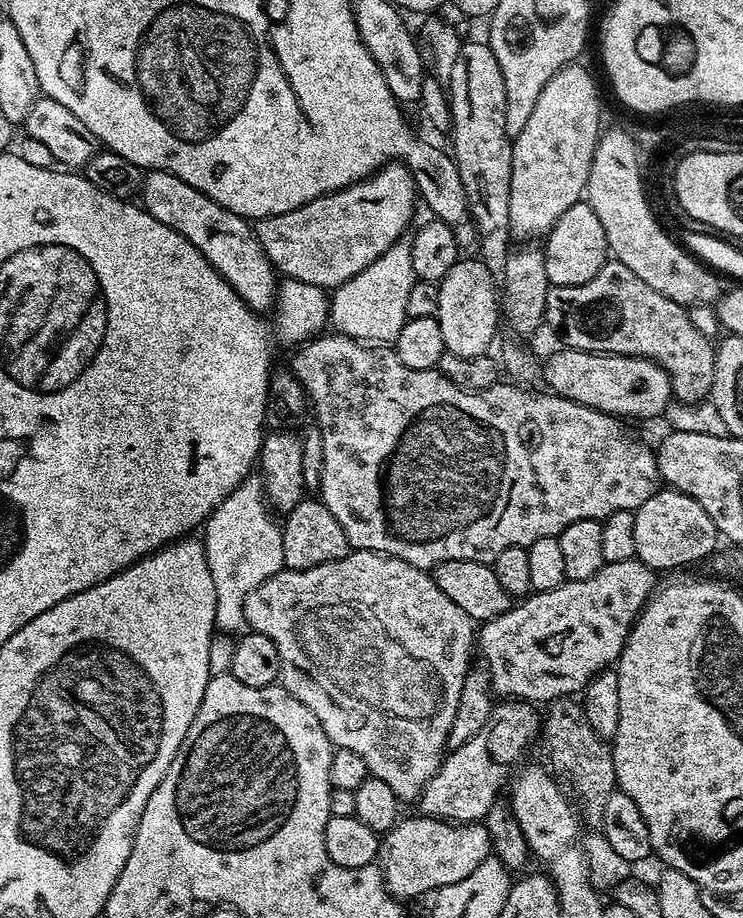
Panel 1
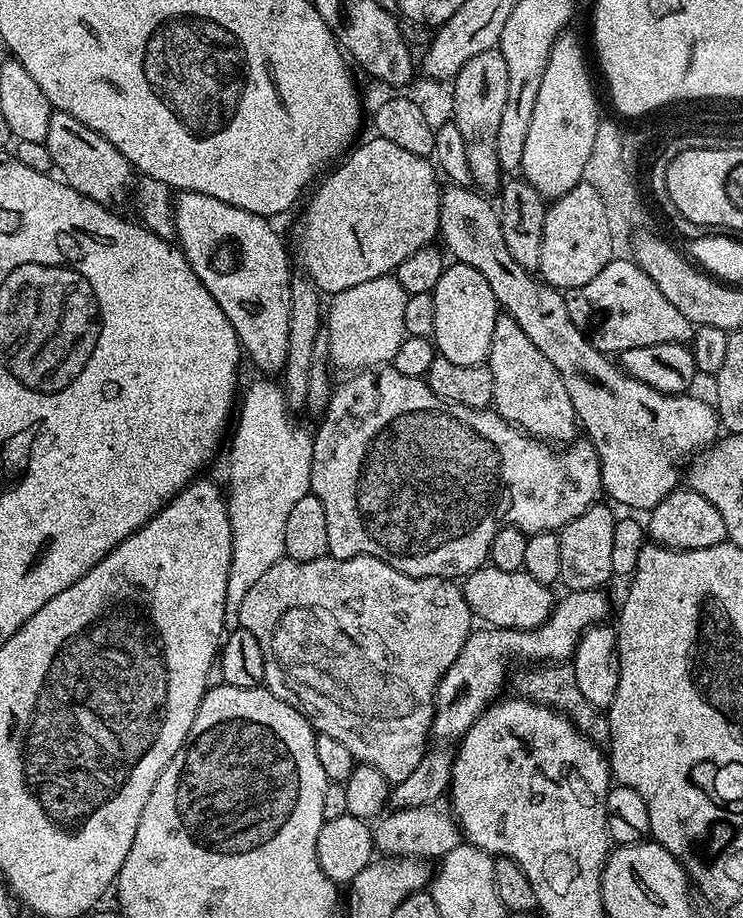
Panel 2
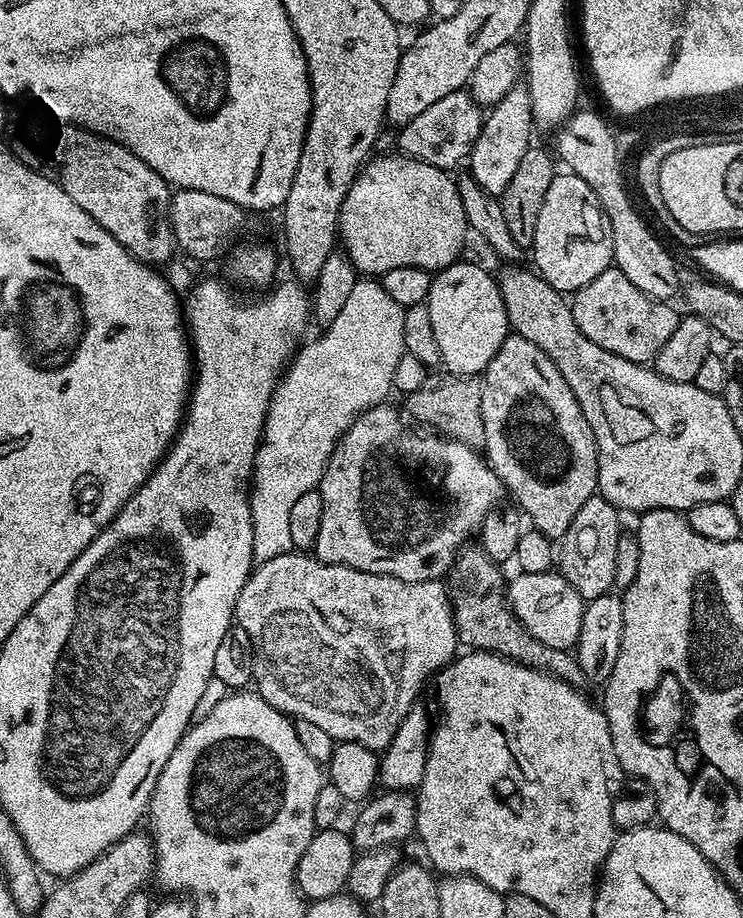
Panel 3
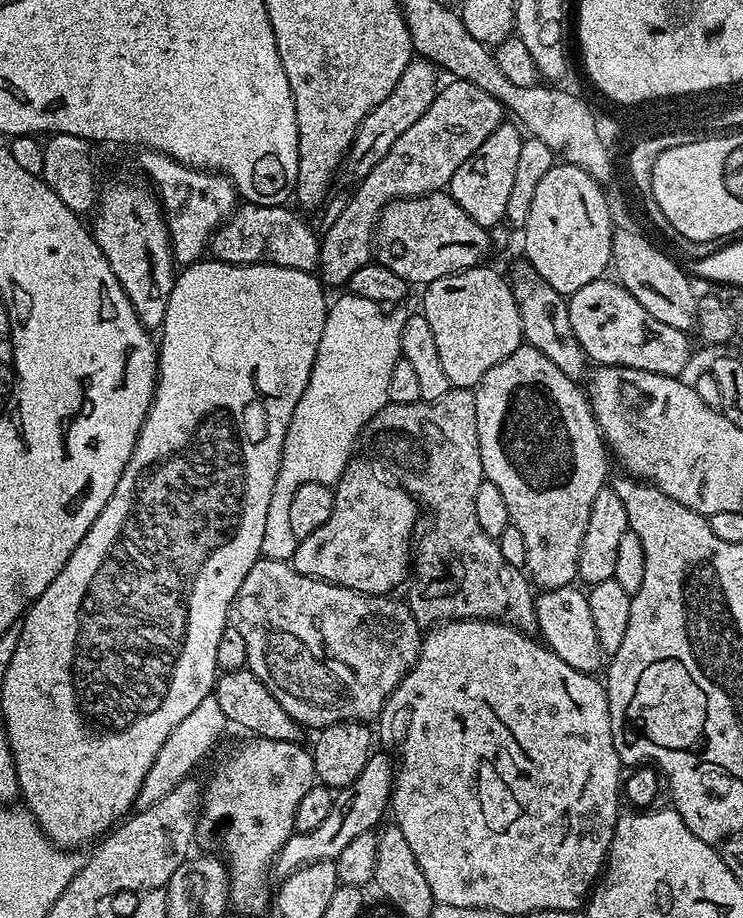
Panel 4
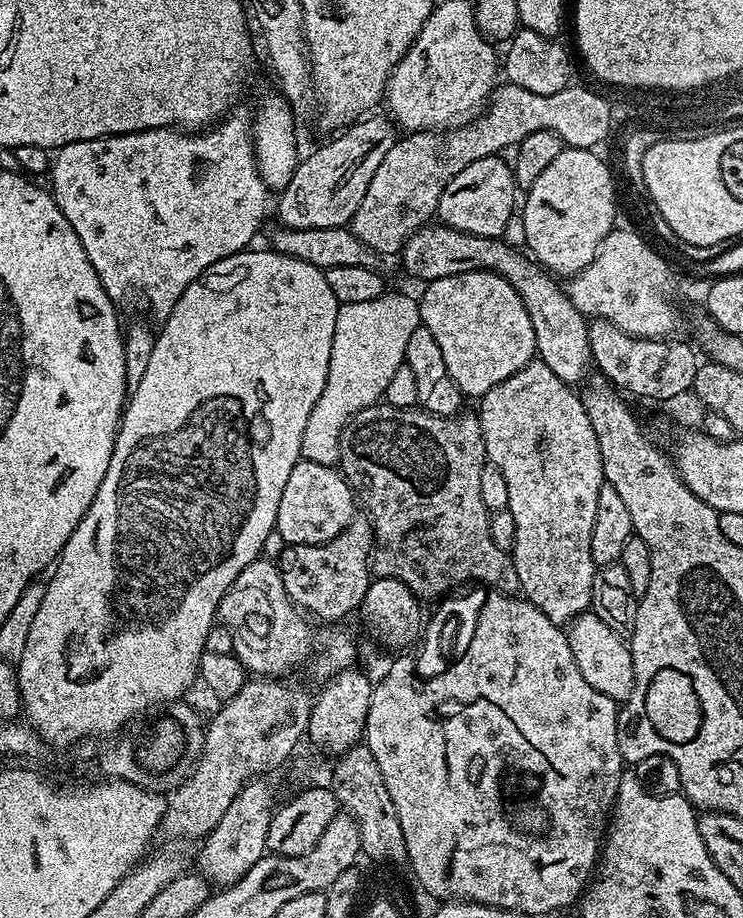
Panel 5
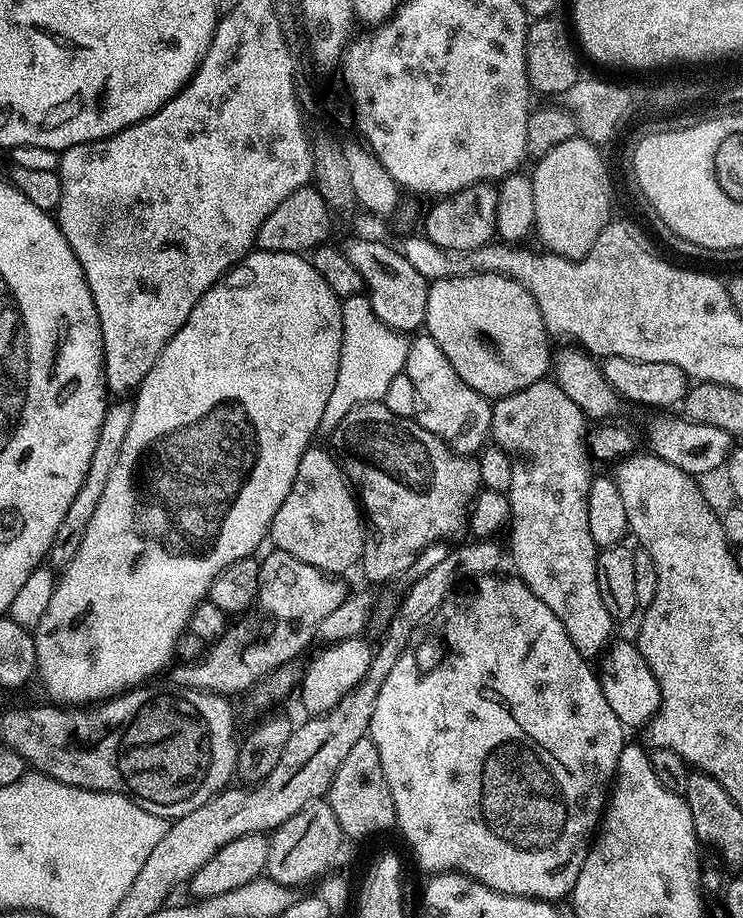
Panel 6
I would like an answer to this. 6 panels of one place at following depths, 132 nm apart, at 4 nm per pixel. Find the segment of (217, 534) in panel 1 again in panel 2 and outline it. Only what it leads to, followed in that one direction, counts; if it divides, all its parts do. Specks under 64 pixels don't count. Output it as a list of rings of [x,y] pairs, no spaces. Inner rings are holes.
[[[256,379],[260,380],[254,381],[245,392],[243,389],[238,415],[230,432],[232,449],[228,452],[226,503],[232,535],[232,561],[226,578],[224,611],[224,627],[228,630],[240,627],[242,602],[254,582],[258,582],[270,566],[285,559],[287,518],[294,502],[309,495],[312,486],[313,433],[309,429],[307,432],[304,428],[296,428],[293,413],[286,407],[286,393],[277,381],[276,384],[272,381],[275,379]]]

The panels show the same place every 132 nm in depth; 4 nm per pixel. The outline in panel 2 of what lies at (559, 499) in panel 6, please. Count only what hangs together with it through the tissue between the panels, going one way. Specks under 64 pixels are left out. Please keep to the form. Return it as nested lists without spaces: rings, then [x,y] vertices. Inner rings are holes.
[[[497,315],[486,363],[494,378],[492,404],[501,418],[545,442],[572,442],[577,439],[576,411],[570,402],[570,394],[566,394],[566,386],[562,386],[558,370],[554,370],[550,358],[546,358],[546,354],[542,354],[542,350],[538,350],[526,334],[522,334],[522,326],[518,326],[514,318]]]

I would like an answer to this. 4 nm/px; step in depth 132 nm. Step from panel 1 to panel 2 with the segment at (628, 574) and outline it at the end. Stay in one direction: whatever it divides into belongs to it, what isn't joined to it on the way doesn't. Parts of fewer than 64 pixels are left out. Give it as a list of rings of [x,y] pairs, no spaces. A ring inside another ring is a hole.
[[[595,588],[594,590],[582,590],[581,592],[565,591],[564,597],[557,599],[552,606],[550,618],[542,622],[542,626],[537,628],[494,628],[491,626],[477,627],[466,638],[462,650],[458,650],[458,655],[454,662],[450,664],[450,670],[438,682],[436,687],[436,705],[432,715],[431,735],[436,736],[437,741],[452,742],[463,737],[464,733],[475,720],[488,709],[489,704],[493,703],[501,695],[500,692],[506,688],[506,681],[510,676],[510,669],[513,667],[512,660],[524,660],[529,665],[536,666],[541,662],[564,662],[576,651],[576,643],[588,629],[596,624],[603,624],[608,617],[608,596],[607,591]]]

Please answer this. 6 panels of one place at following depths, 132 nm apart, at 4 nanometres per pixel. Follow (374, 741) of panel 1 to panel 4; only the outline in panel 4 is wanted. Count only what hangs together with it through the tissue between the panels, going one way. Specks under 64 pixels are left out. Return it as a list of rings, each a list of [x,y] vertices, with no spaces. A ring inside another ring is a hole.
[[[263,558],[257,560],[254,566],[250,566],[250,574],[246,574],[246,578],[242,578],[242,586],[238,586],[238,594],[234,598],[232,603],[232,611],[230,613],[230,624],[231,627],[238,630],[238,634],[242,634],[242,639],[246,641],[246,654],[248,655],[247,669],[248,671],[254,673],[259,680],[264,683],[266,690],[270,690],[270,694],[274,694],[274,698],[280,705],[286,710],[286,714],[290,714],[292,717],[297,720],[302,726],[307,726],[309,729],[312,727],[312,730],[319,730],[330,726],[331,724],[337,724],[343,720],[359,720],[361,722],[372,722],[377,719],[380,715],[380,711],[384,708],[384,704],[388,701],[388,696],[393,692],[395,688],[402,682],[402,678],[405,674],[410,671],[413,671],[416,666],[416,660],[420,657],[420,646],[422,643],[422,629],[419,624],[417,624],[414,614],[408,608],[407,603],[403,599],[392,600],[396,598],[389,598],[387,595],[382,596],[368,596],[365,592],[355,592],[349,588],[343,588],[337,584],[331,584],[325,580],[315,580],[310,578],[306,574],[298,574],[298,570],[292,567],[291,563],[287,560],[265,560]]]

